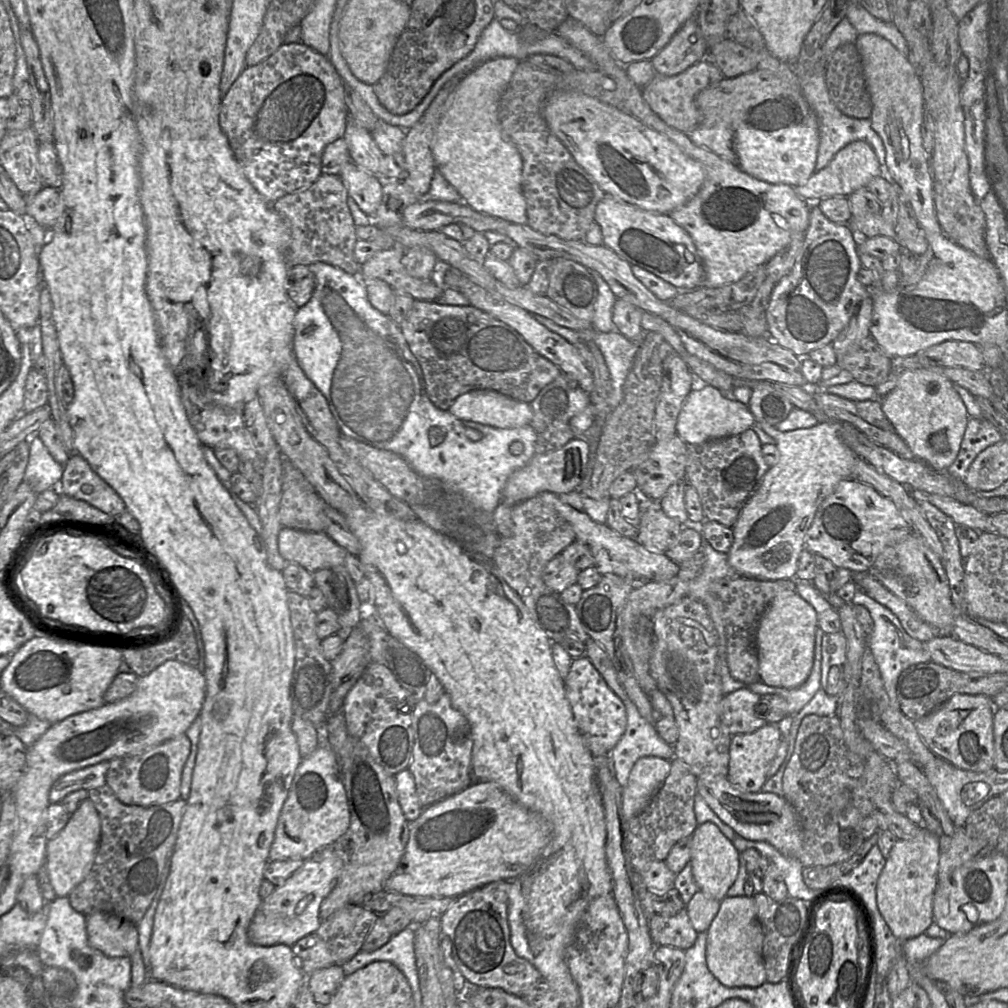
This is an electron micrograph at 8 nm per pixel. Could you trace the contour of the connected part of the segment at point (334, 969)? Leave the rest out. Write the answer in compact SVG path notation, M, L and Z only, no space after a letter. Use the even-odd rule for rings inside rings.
M333 964L311 973L307 976L306 984L316 1003L325 1006L330 1002L345 976L341 965Z

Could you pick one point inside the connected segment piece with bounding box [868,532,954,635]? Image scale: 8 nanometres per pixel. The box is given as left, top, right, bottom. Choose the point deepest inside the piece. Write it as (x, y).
(909, 569)

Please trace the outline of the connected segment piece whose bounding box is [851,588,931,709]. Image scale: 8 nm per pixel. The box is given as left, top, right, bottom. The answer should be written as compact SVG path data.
M860 588L857 589L852 605L865 606L873 620L872 632L867 636L867 646L871 650L874 659L879 667L884 688L894 708L899 708L896 686L899 675L907 667L931 661L929 652L924 648L924 643L911 637L903 628L898 617L886 606L880 604Z

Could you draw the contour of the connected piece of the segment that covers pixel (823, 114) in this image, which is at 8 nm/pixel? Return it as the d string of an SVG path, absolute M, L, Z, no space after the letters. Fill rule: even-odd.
M825 70L815 72L815 74L810 77L801 77L800 86L801 92L815 113L819 124L820 143L815 171L818 172L825 168L833 159L833 157L846 145L853 141L859 140L868 143L872 147L880 165L884 170L886 165L885 147L879 135L871 127L870 119L850 117L843 114L837 108L837 106L831 101L827 91L825 82Z

